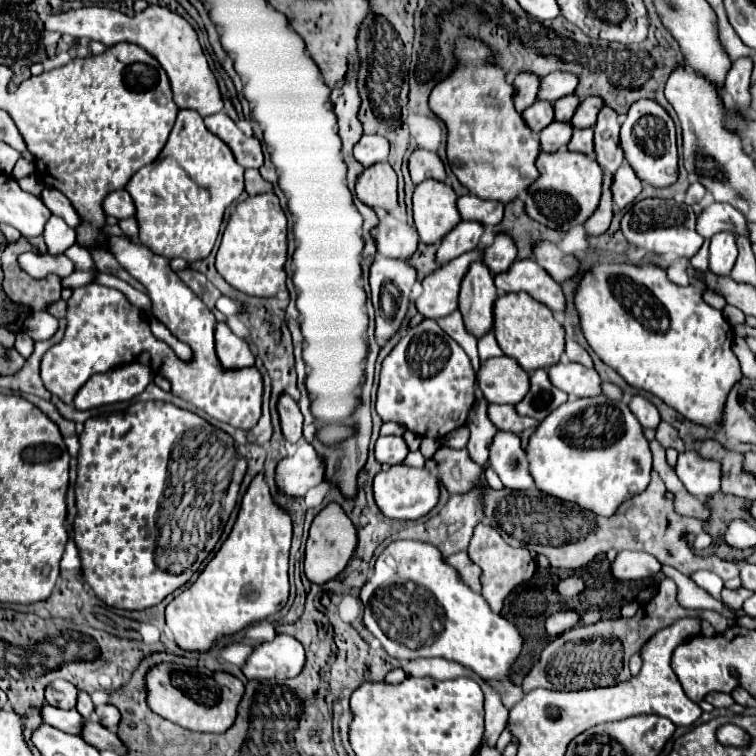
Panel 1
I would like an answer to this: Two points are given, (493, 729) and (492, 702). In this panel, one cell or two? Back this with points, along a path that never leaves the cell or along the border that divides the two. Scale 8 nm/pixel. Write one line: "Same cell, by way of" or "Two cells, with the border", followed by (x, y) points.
Same cell, by way of (496, 716)

